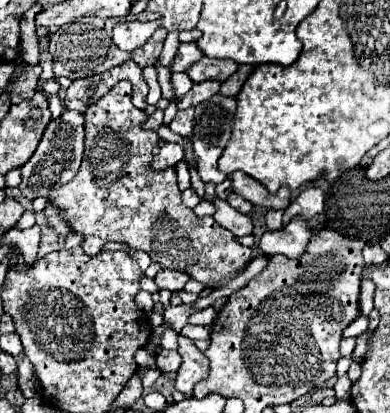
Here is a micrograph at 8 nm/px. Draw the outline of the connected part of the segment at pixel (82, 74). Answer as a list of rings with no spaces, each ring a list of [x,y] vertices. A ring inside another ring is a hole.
[[[87,16],[87,18],[79,18],[71,24],[61,26],[55,34],[51,34],[49,40],[49,54],[53,56],[53,72],[55,76],[65,76],[71,80],[77,78],[87,78],[93,74],[101,74],[125,60],[135,60],[139,66],[147,66],[147,64],[155,64],[155,60],[161,54],[163,48],[163,40],[167,36],[165,28],[157,28],[155,34],[137,50],[133,52],[123,52],[119,50],[113,40],[111,40],[111,30],[115,26],[117,18],[99,18],[99,16]]]

